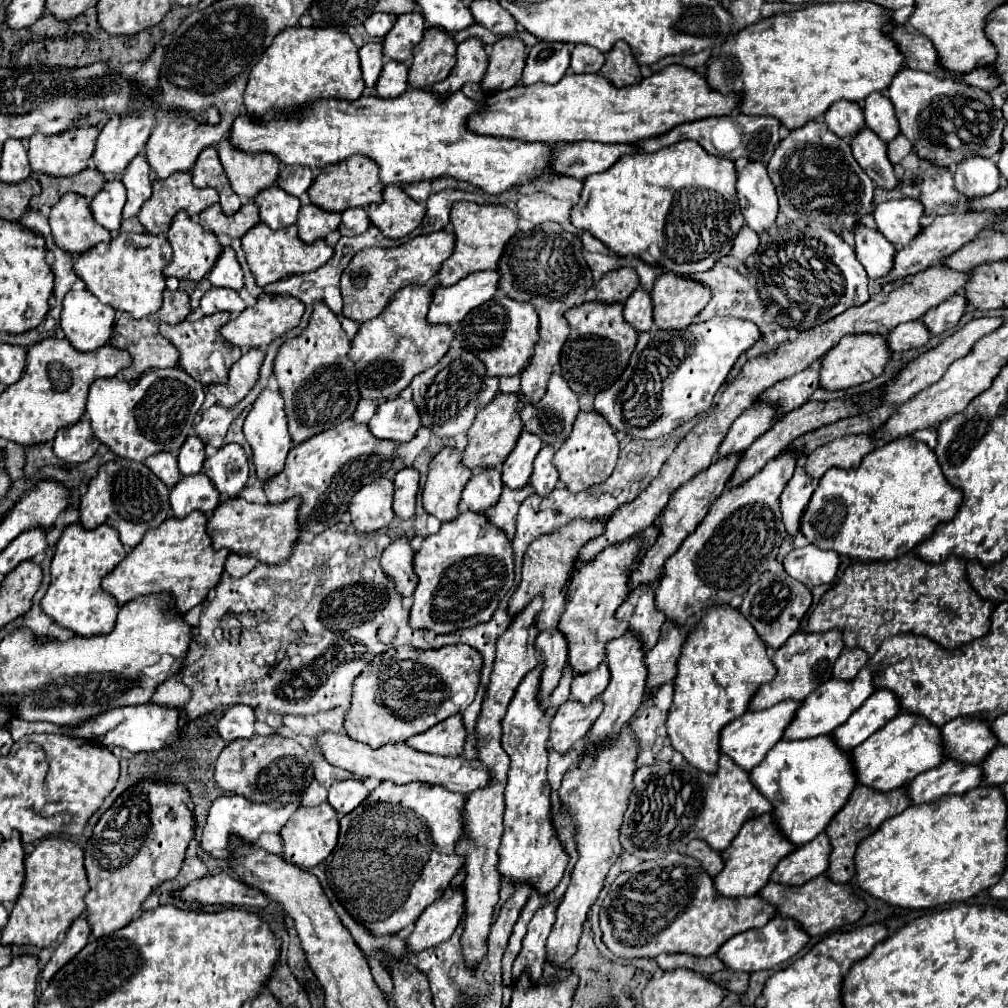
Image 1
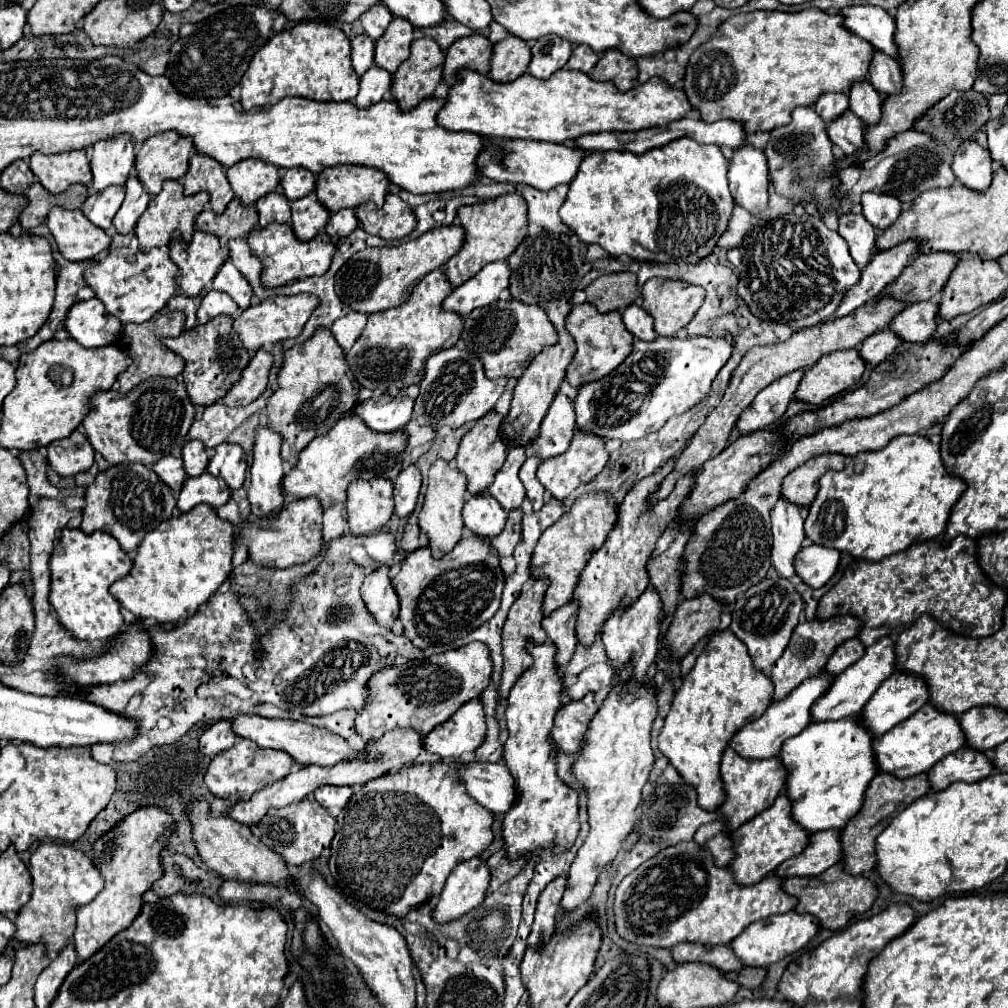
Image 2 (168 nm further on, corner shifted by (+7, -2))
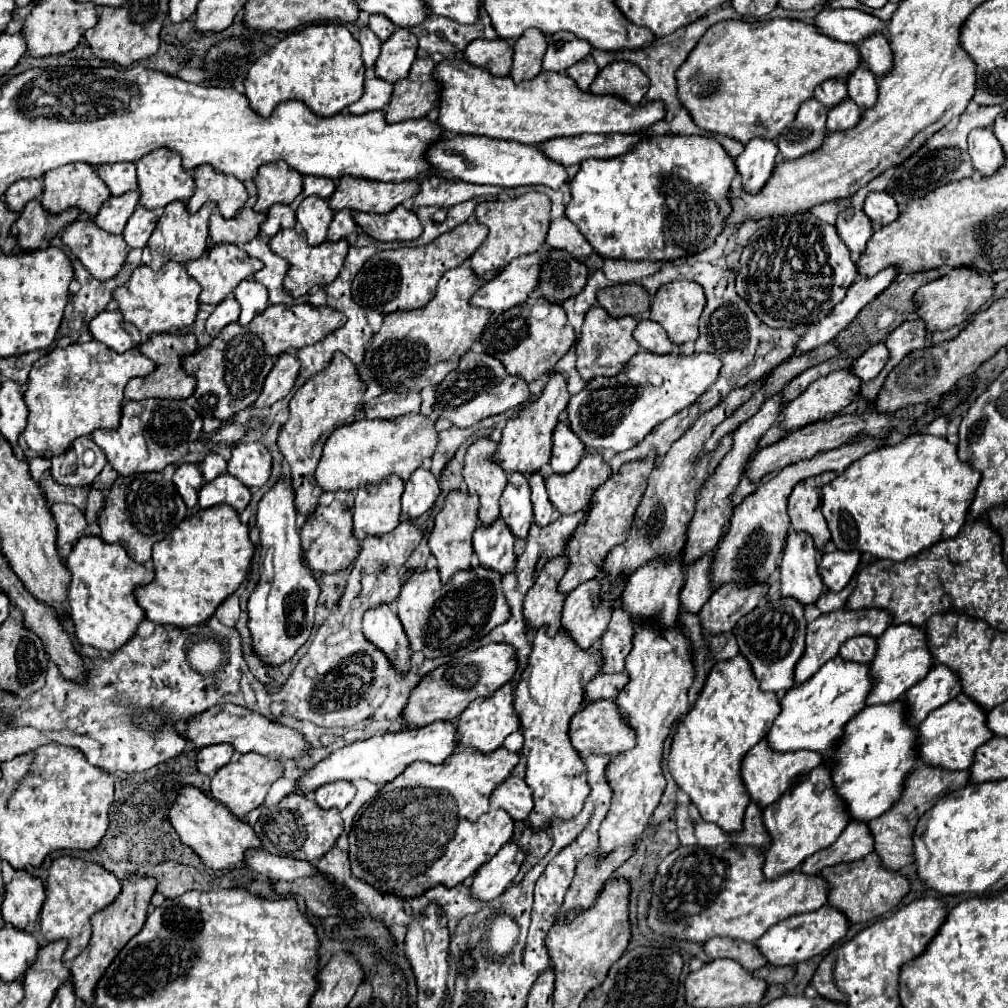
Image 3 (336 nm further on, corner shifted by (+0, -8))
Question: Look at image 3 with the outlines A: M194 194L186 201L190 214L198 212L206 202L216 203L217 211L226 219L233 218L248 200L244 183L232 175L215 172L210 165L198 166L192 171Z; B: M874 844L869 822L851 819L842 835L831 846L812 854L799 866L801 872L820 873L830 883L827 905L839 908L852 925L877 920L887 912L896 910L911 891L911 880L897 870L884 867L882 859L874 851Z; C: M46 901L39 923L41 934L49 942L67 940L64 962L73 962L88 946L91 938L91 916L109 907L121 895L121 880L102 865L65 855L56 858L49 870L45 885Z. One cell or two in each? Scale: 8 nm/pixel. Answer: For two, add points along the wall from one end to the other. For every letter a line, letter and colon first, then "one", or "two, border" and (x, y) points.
A: one
B: two, border (873, 851), (860, 859), (823, 867), (818, 872)
C: one

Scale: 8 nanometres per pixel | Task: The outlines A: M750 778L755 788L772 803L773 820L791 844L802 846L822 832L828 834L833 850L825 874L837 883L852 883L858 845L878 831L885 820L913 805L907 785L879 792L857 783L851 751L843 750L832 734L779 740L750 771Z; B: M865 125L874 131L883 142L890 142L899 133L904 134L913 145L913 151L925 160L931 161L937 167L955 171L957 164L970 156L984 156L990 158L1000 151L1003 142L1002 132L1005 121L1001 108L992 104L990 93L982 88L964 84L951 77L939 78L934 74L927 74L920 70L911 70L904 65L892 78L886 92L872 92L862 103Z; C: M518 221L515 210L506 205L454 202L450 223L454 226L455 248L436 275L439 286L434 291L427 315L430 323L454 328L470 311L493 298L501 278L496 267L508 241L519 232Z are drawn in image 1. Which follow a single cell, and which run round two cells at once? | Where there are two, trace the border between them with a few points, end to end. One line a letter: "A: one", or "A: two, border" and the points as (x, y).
A: two, border (857, 783), (844, 805), (826, 826), (825, 831)
B: two, border (886, 92), (893, 106), (900, 132)
C: two, border (495, 268), (474, 271), (452, 285), (439, 286)

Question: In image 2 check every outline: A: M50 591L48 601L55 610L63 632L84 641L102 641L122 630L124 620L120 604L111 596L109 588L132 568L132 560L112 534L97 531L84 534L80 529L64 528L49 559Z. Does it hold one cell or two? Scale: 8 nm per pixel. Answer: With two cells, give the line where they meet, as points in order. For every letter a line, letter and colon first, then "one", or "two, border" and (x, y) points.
A: one

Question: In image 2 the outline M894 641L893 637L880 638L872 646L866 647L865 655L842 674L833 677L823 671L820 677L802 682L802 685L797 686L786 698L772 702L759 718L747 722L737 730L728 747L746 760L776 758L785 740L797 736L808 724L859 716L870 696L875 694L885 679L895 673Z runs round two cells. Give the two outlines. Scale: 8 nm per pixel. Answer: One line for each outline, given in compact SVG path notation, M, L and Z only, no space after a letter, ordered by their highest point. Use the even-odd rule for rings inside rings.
M893 637L880 638L872 646L866 647L865 655L858 662L846 668L842 674L834 676L824 690L824 694L820 694L819 698L812 703L809 711L810 723L838 721L850 716L859 716L870 696L875 694L885 679L895 673L894 641Z
M823 671L820 677L810 678L802 682L802 685L797 686L786 698L772 702L765 712L760 714L759 718L747 722L741 729L737 730L735 735L731 737L728 747L739 754L740 758L746 760L759 761L776 758L785 740L797 736L810 724L809 711L811 711L812 703L815 702L816 698L819 698L820 694L824 694L824 690L827 689L832 679L833 676L827 674L827 671Z

